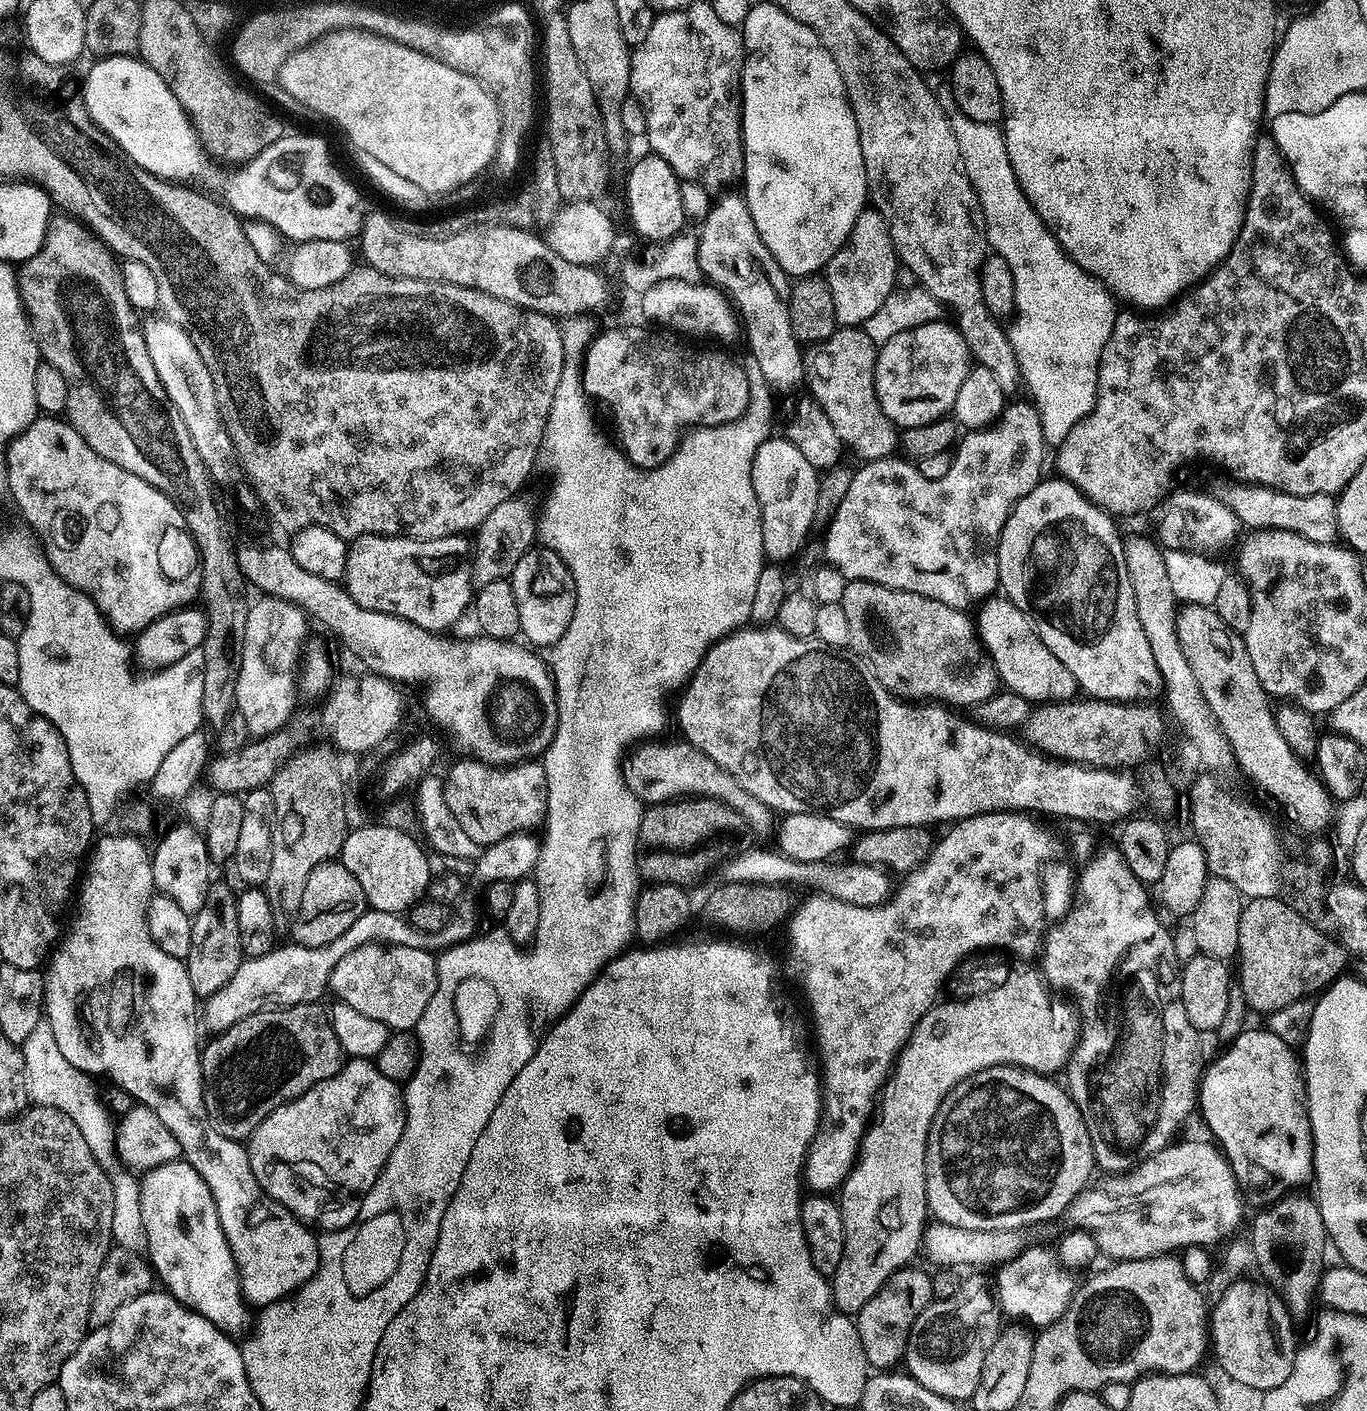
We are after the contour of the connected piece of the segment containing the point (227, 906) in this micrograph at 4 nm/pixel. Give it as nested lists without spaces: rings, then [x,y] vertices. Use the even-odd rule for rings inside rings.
[[[217,879],[209,884],[206,902],[202,902],[202,910],[192,917],[190,930],[190,954],[186,961],[190,974],[190,986],[194,986],[194,994],[198,998],[213,996],[230,978],[234,978],[234,970],[246,959],[242,950],[242,938],[238,938],[238,895],[226,881]]]

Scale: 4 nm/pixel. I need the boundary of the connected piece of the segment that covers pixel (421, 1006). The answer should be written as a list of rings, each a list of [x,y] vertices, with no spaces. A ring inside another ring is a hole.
[[[367,944],[352,951],[352,996],[354,1010],[378,1018],[390,1030],[412,1030],[426,1014],[430,998],[438,987],[436,956],[424,948],[394,946],[393,944]]]

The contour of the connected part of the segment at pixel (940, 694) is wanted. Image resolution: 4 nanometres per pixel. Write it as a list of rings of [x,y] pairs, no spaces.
[[[849,580],[838,603],[846,610],[846,626],[850,630],[849,649],[864,659],[889,692],[908,700],[931,700],[954,708],[976,707],[991,700],[1002,681],[992,657],[982,647],[973,617],[967,611],[951,608],[940,601],[919,596],[916,592],[888,589],[874,582]]]

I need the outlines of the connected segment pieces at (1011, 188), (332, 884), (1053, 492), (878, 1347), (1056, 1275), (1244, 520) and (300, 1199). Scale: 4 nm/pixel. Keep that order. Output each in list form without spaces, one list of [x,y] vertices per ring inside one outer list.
[[[970,118],[956,120],[954,138],[958,136],[960,136],[958,154],[962,154],[964,173],[966,178],[970,178],[981,210],[991,221],[991,243],[993,245],[1004,243],[1002,260],[1014,274],[1016,311],[1010,320],[1012,325],[1008,324],[1006,331],[1010,346],[1016,344],[1013,352],[1017,356],[1017,364],[1020,367],[1020,380],[1026,390],[1028,387],[1028,392],[1032,395],[1030,400],[1034,405],[1034,411],[1041,418],[1045,445],[1058,446],[1064,441],[1066,434],[1070,434],[1073,426],[1083,416],[1087,416],[1094,406],[1100,355],[1110,338],[1110,330],[1114,330],[1118,304],[1112,293],[1105,288],[1104,283],[1079,268],[1063,252],[1056,237],[1048,231],[1048,227],[1038,222],[1032,203],[1020,189],[1018,178],[1010,166],[1001,125],[974,122]]]
[[[329,862],[314,866],[314,870],[310,870],[310,878],[306,878],[306,890],[302,890],[296,915],[290,920],[291,939],[307,948],[326,946],[334,942],[334,938],[342,938],[342,934],[362,918],[367,908],[368,899],[362,886],[358,886],[358,878],[354,878],[344,864]]]
[[[1048,478],[1041,479],[1039,484],[1034,486],[1034,490],[1030,490],[1030,494],[1026,494],[1018,503],[1014,506],[1011,514],[1008,515],[1006,518],[1006,522],[1002,526],[1002,534],[1000,535],[1000,541],[998,542],[998,550],[996,553],[998,554],[998,574],[1000,575],[1000,582],[999,587],[1002,589],[1003,595],[1014,602],[1014,606],[1018,606],[1018,610],[1022,610],[1023,612],[1030,613],[1030,619],[1033,624],[1036,626],[1036,633],[1040,635],[1042,638],[1042,642],[1049,650],[1052,651],[1054,654],[1054,658],[1058,658],[1058,662],[1062,662],[1062,666],[1066,666],[1066,670],[1070,670],[1070,674],[1074,674],[1074,678],[1076,679],[1077,685],[1081,689],[1084,688],[1089,697],[1098,699],[1098,700],[1114,700],[1117,702],[1148,702],[1151,701],[1153,698],[1151,696],[1158,697],[1161,695],[1162,692],[1162,683],[1160,677],[1160,670],[1158,666],[1155,664],[1154,654],[1151,652],[1150,642],[1147,640],[1146,631],[1143,630],[1143,624],[1139,621],[1138,614],[1136,613],[1136,606],[1135,606],[1135,598],[1131,594],[1125,594],[1125,596],[1120,596],[1120,578],[1122,582],[1122,560],[1119,555],[1116,556],[1114,553],[1111,552],[1108,548],[1103,548],[1100,545],[1100,540],[1096,537],[1095,528],[1108,528],[1114,523],[1113,517],[1111,515],[1105,514],[1103,511],[1097,509],[1096,505],[1092,503],[1091,500],[1088,499],[1084,493],[1077,490],[1076,487],[1073,486],[1069,480],[1065,480],[1063,478],[1055,478],[1056,480],[1048,480]]]
[[[905,1266],[896,1273],[899,1276],[912,1276],[912,1284],[916,1284],[916,1292],[920,1292],[920,1296],[916,1296],[916,1304],[912,1304],[912,1292],[908,1292],[908,1300],[904,1300],[904,1304],[900,1304],[900,1300],[892,1300],[892,1304],[884,1304],[884,1300],[880,1300],[880,1296],[888,1296],[888,1288],[896,1288],[896,1284],[900,1284],[900,1280],[891,1276],[854,1317],[858,1338],[862,1338],[862,1350],[866,1350],[869,1365],[876,1370],[895,1369],[896,1363],[899,1365],[905,1359],[912,1323],[933,1299],[932,1277],[928,1272],[924,1273],[918,1266]]]
[[[1025,1247],[1024,1251],[1008,1263],[999,1265],[998,1271],[1000,1273],[996,1276],[994,1288],[998,1293],[999,1307],[1005,1317],[1016,1316],[1012,1318],[1029,1325],[1036,1324],[1037,1329],[1046,1328],[1065,1312],[1072,1300],[1073,1273],[1060,1265],[1057,1253],[1053,1249],[1051,1252],[1048,1248]]]
[[[1240,486],[1237,488],[1240,489],[1236,492],[1234,509],[1241,525],[1252,530],[1262,528],[1286,530],[1298,534],[1302,538],[1310,538],[1310,542],[1337,543],[1341,533],[1336,517],[1337,497],[1335,495],[1319,492],[1309,496],[1295,496],[1259,486]]]
[[[349,1059],[330,1078],[318,1082],[306,1094],[278,1106],[252,1131],[246,1141],[250,1170],[270,1198],[294,1213],[303,1224],[324,1232],[337,1232],[356,1222],[364,1195],[386,1166],[406,1122],[401,1085],[386,1078],[372,1060]]]

